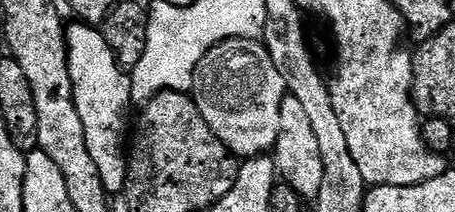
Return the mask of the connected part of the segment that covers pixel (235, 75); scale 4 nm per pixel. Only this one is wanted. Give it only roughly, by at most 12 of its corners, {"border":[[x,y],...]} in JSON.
{"border":[[263,42],[216,45],[190,91],[234,157],[275,148],[288,92]]}

